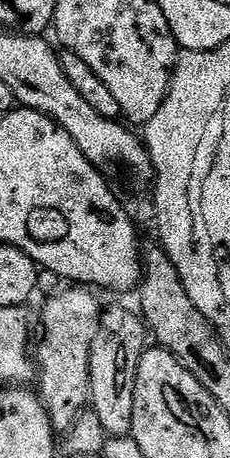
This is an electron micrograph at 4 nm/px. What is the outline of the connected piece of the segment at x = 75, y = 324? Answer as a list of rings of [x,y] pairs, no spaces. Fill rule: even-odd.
[[[72,285],[67,289],[69,291],[56,291],[40,315],[40,331],[44,340],[40,343],[40,363],[38,359],[38,394],[53,428],[60,433],[69,432],[81,412],[89,406],[90,353],[102,314],[95,290],[83,285]]]

